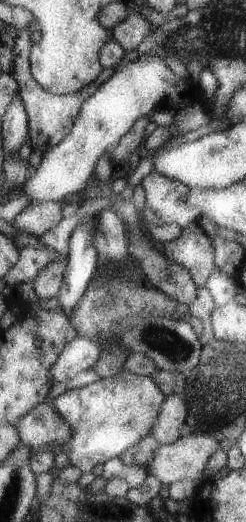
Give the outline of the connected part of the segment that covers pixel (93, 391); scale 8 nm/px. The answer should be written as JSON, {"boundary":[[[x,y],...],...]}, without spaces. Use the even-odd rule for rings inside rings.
{"boundary":[[[127,371],[114,377],[99,377],[78,389],[66,390],[52,404],[71,425],[74,435],[63,452],[41,454],[36,451],[30,458],[34,473],[53,472],[61,462],[71,464],[81,472],[92,472],[97,465],[120,457],[152,432],[167,397],[153,377]]]}

